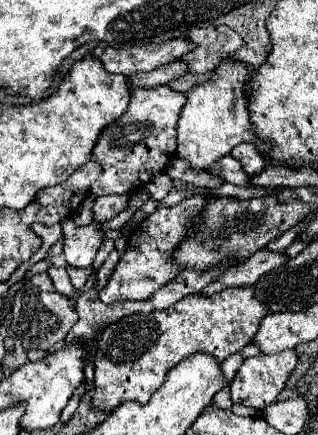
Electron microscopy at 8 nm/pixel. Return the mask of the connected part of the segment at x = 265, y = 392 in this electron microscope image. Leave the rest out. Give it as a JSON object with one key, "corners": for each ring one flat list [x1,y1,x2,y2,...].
{"corners":[[282,351,282,353,274,353,274,355,262,353,258,357,246,359,230,383,232,401,246,405,246,407,254,407,254,409,264,409,264,407,272,405,278,399,278,395,284,391,288,377,296,369,296,363,298,363,296,351]]}

